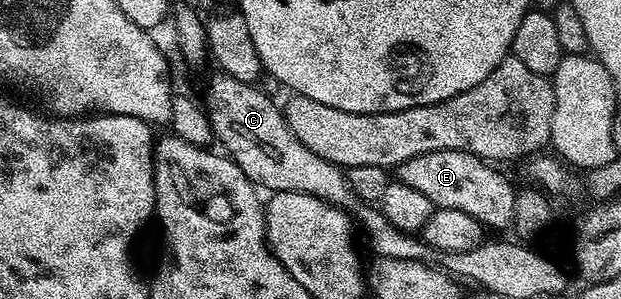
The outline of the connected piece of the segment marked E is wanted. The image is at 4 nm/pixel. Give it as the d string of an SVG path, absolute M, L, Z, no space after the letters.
M445 149L444 151L421 153L412 159L408 159L403 165L397 166L396 177L397 180L408 183L408 187L413 187L416 191L422 192L427 199L432 199L432 203L437 208L464 211L464 215L472 215L472 219L476 219L487 230L509 230L514 223L516 189L515 186L510 186L510 181L504 174L497 173L494 169L497 168L491 162L482 160L474 153Z

